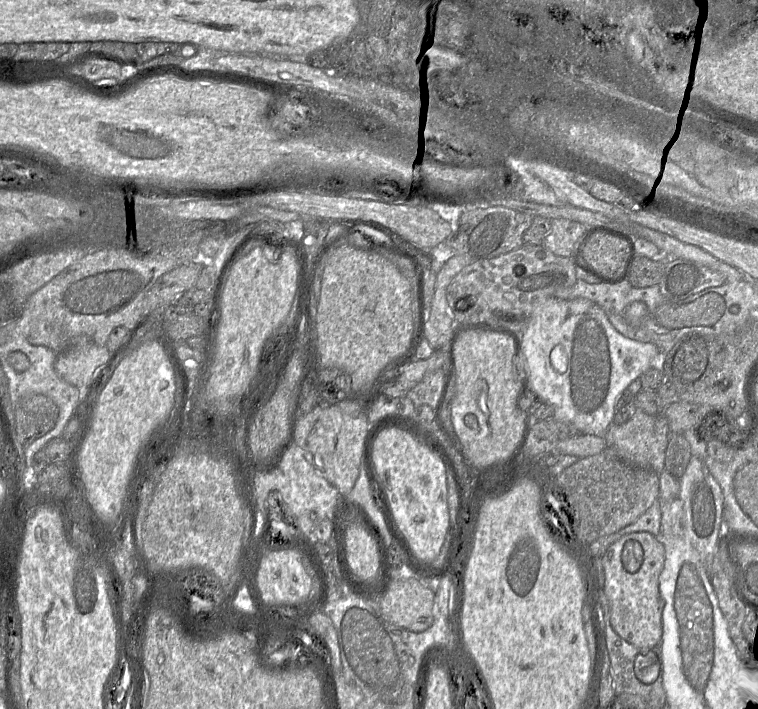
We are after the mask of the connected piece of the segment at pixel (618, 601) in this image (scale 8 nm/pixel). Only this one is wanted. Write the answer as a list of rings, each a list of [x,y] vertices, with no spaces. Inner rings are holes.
[[[647,532],[620,538],[602,557],[604,595],[610,606],[611,626],[620,638],[638,648],[658,648],[662,639],[664,604],[659,594],[659,576],[664,561],[663,544]]]

